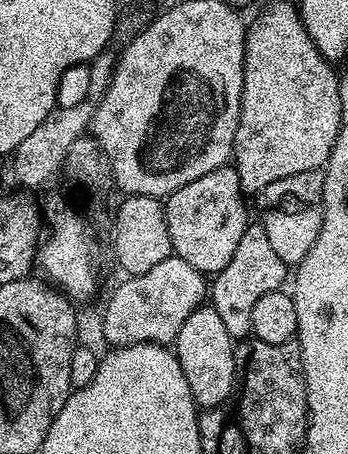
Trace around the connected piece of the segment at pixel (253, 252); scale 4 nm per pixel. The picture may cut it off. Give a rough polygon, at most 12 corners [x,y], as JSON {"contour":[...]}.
{"contour":[[261,223],[213,276],[208,303],[231,339],[250,335],[252,308],[288,279]]}

